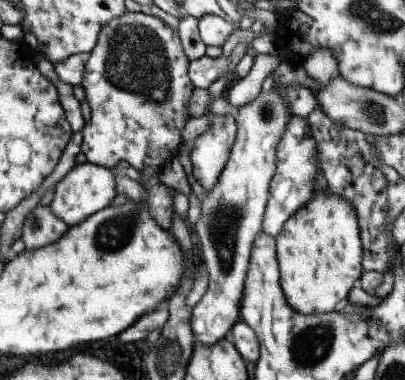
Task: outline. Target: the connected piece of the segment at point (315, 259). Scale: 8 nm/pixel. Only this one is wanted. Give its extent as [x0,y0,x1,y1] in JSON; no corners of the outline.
[275,190,363,315]

